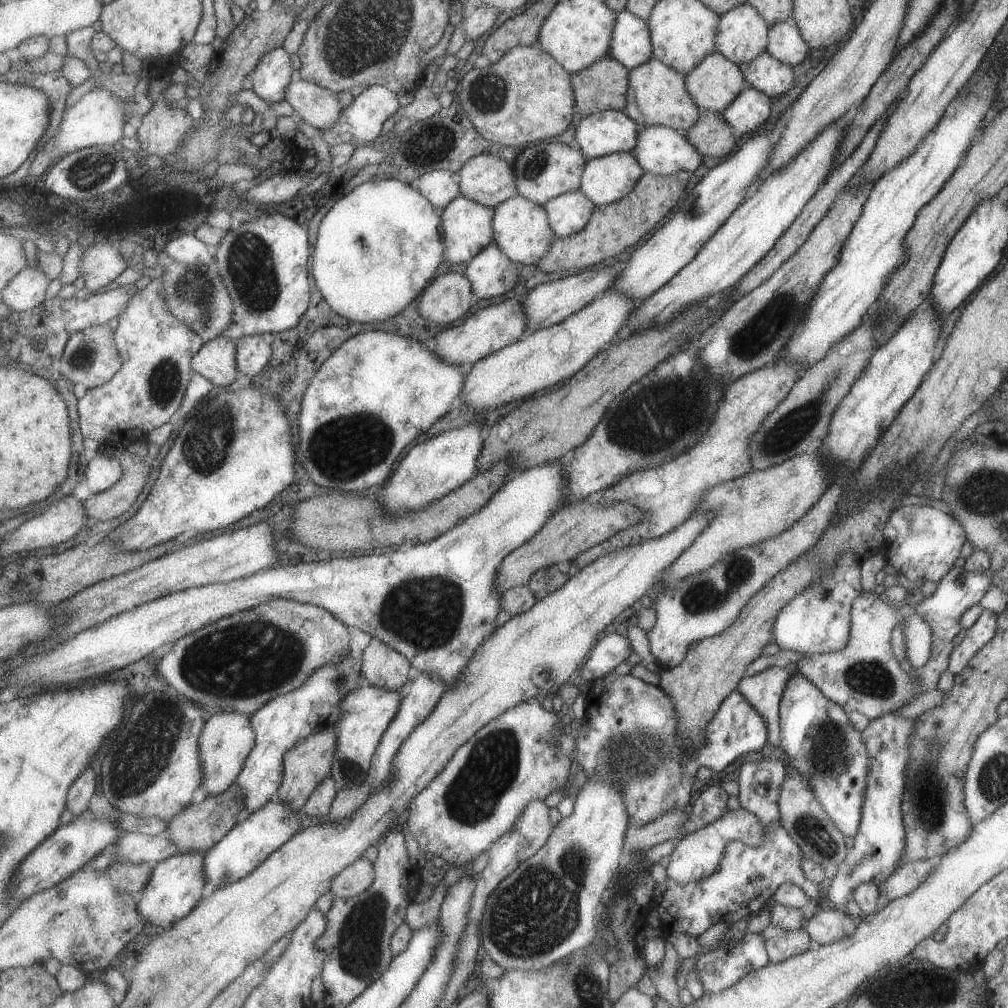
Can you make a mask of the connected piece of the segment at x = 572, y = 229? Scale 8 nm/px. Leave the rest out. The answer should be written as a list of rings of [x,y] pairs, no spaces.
[[[581,189],[558,196],[544,206],[557,238],[575,235],[588,224],[595,204]]]

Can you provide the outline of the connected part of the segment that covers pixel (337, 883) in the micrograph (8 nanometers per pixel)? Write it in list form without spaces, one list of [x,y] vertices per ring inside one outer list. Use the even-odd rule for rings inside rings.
[[[363,857],[334,879],[331,892],[334,896],[348,899],[367,890],[375,879],[375,865]]]

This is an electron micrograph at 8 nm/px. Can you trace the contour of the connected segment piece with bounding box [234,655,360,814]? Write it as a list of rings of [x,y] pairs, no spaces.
[[[348,656],[332,667],[323,667],[312,674],[312,678],[296,691],[278,696],[257,711],[252,719],[256,732],[256,747],[249,755],[235,786],[245,798],[247,814],[260,811],[279,792],[284,783],[284,758],[303,739],[333,728],[341,718],[341,701],[359,687],[359,673],[355,672],[355,660]]]

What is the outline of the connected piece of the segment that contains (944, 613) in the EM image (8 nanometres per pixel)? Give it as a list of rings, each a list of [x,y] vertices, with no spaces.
[[[953,567],[937,584],[937,588],[933,594],[929,597],[915,598],[914,611],[929,625],[932,636],[932,649],[930,657],[927,662],[918,669],[914,669],[911,666],[904,646],[904,632],[902,631],[902,623],[896,624],[891,630],[889,644],[891,645],[891,651],[899,663],[899,667],[905,674],[908,674],[913,679],[916,679],[916,684],[920,689],[920,693],[933,690],[937,684],[937,678],[948,670],[949,655],[954,649],[951,646],[951,640],[955,638],[956,634],[961,632],[962,626],[959,624],[959,617],[965,609],[971,608],[973,605],[977,605],[982,599],[987,587],[991,585],[990,571],[981,572],[967,572],[963,568]]]

